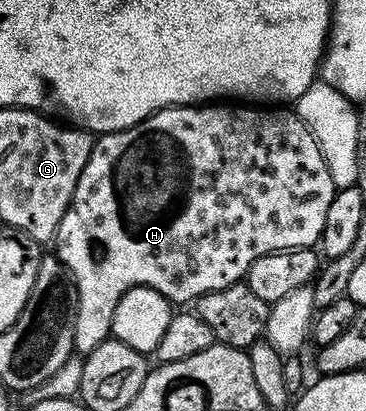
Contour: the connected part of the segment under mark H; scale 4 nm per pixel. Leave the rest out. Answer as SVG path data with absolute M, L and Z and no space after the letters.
M249 104L171 106L157 111L150 118L144 118L131 128L100 135L94 141L93 151L83 168L83 176L79 176L75 196L59 224L55 239L55 257L68 268L77 289L74 351L81 356L90 354L112 335L115 304L119 304L121 297L131 288L150 286L155 292L169 299L170 303L192 303L207 292L227 288L242 281L248 275L251 264L259 260L259 256L267 256L280 250L316 247L321 241L323 224L327 224L327 208L331 208L334 193L331 172L327 168L327 160L323 160L323 152L315 136L305 127L305 121L289 108L254 108Z

